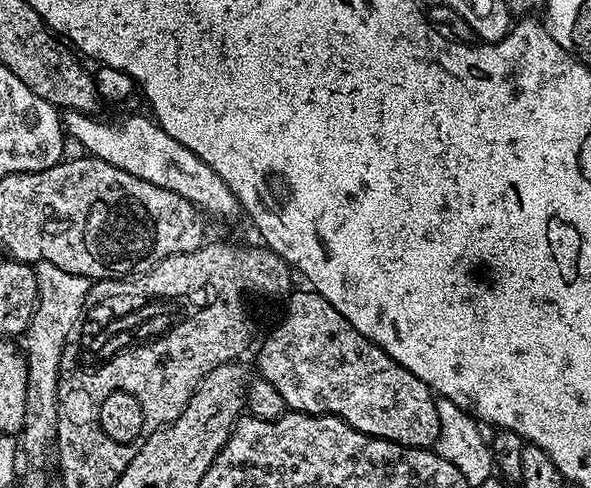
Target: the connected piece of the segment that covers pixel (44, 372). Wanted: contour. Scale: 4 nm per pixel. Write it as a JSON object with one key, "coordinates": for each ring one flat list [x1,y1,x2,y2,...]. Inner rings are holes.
{"coordinates":[[41,261,35,266,40,298,23,338,25,359,28,363,27,411,20,433,21,450,34,461,40,460,48,445,55,442,57,433,57,381,59,379,61,354,71,335,83,318,85,299,91,280,64,272,52,263]]}

